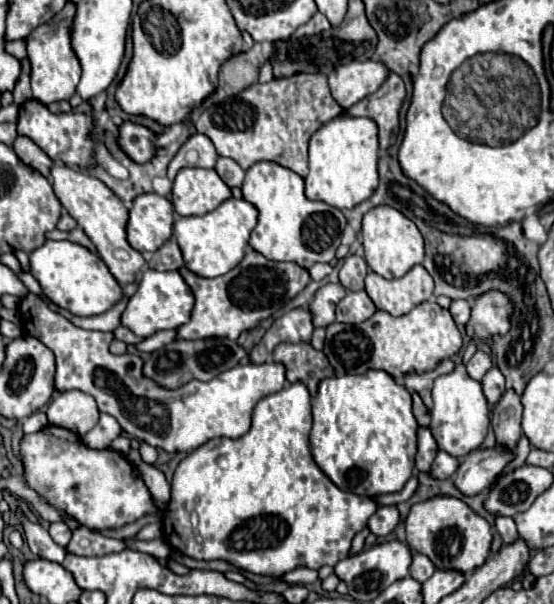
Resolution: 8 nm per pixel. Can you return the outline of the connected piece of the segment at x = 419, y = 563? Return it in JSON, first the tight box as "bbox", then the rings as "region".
{"bbox":[411,554,437,582],"region":[[[413,554],[413,564],[411,564],[411,576],[419,582],[425,582],[433,576],[437,568],[433,566],[433,562],[429,562],[429,558],[425,558],[423,554]]]}

